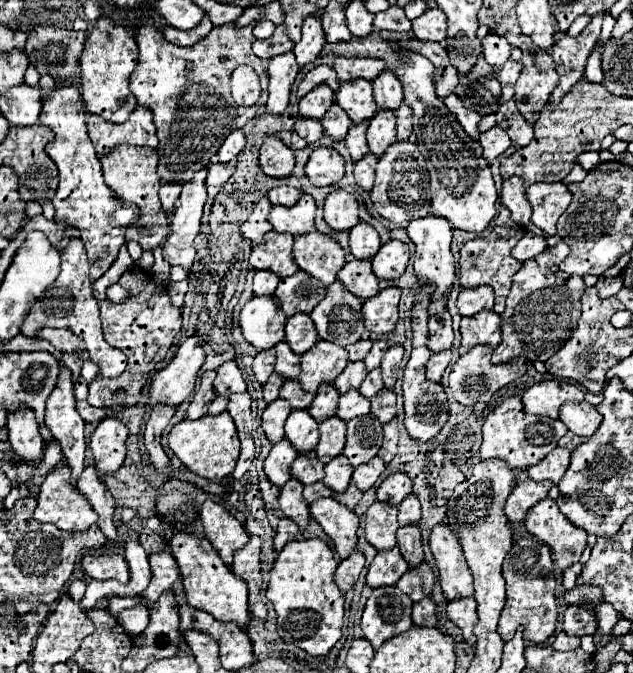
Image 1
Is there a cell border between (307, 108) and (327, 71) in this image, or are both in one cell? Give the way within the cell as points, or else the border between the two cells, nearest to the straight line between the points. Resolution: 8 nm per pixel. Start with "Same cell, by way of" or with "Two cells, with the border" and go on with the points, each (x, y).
Two cells, with the border (300, 98), (306, 96), (307, 94), (310, 94), (313, 90), (318, 89), (318, 87), (322, 85), (327, 85), (328, 89), (331, 89), (334, 95)

